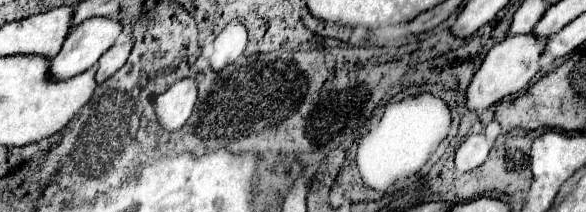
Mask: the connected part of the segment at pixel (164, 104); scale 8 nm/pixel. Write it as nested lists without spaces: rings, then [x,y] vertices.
[[[190,78],[178,80],[172,88],[160,94],[154,102],[156,120],[168,132],[180,130],[184,122],[190,118],[196,104],[196,82]]]

